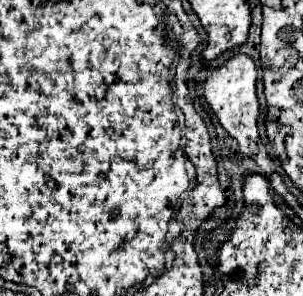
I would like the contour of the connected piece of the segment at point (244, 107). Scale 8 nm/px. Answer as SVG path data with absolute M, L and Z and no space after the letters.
M237 54L231 60L225 62L225 66L221 66L207 82L205 82L205 98L209 102L209 106L213 108L213 112L217 114L221 126L227 130L227 134L231 138L237 140L241 154L253 158L259 168L263 170L265 176L271 178L271 174L275 174L275 164L269 158L265 144L259 138L259 130L257 130L257 118L259 118L259 98L257 98L257 70L255 64L249 56L245 54Z

